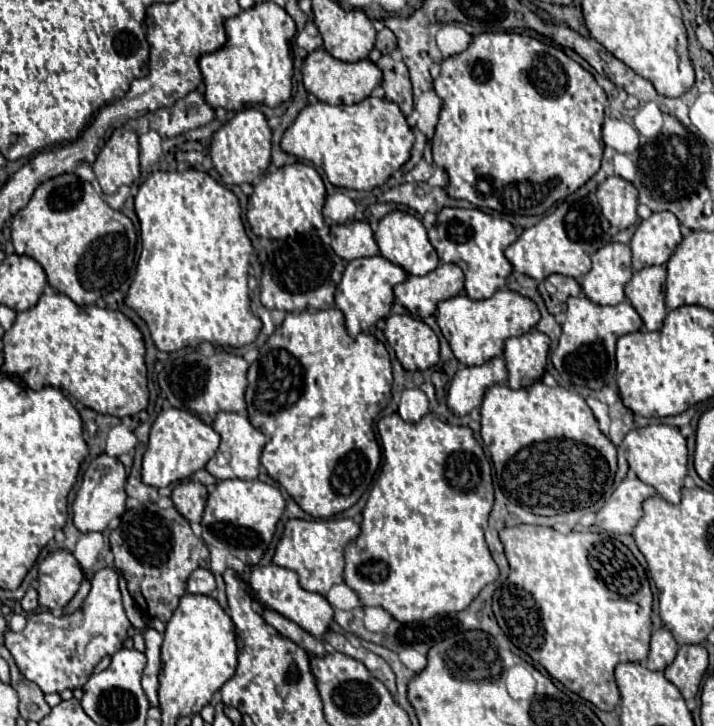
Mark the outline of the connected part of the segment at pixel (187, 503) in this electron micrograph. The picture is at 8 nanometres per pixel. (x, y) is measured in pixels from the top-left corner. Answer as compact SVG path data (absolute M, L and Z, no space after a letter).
M185 480L173 488L171 500L185 520L199 522L203 516L205 502L207 502L207 488L201 482Z

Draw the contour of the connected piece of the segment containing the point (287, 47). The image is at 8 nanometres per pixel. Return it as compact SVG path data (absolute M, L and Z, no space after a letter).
M275 2L255 4L225 22L227 44L201 58L205 100L213 108L243 110L247 104L279 106L291 98L293 18Z

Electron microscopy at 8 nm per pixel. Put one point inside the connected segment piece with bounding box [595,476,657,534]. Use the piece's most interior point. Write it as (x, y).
(622, 511)

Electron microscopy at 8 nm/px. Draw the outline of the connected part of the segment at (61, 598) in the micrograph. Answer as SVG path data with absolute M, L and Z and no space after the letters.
M55 550L39 564L39 604L49 610L63 608L79 590L83 572L69 550Z

